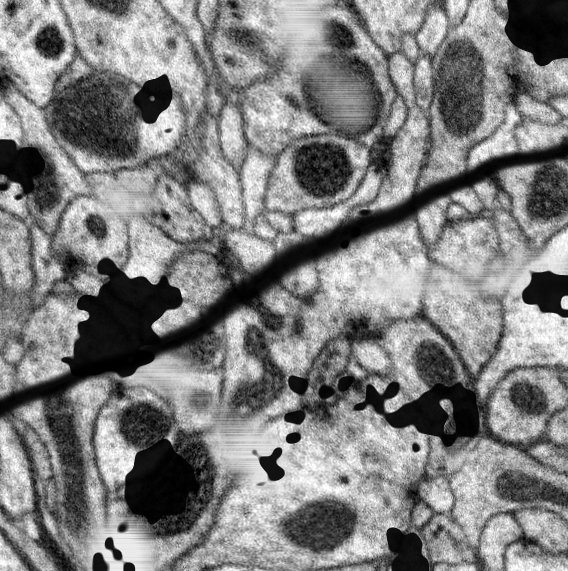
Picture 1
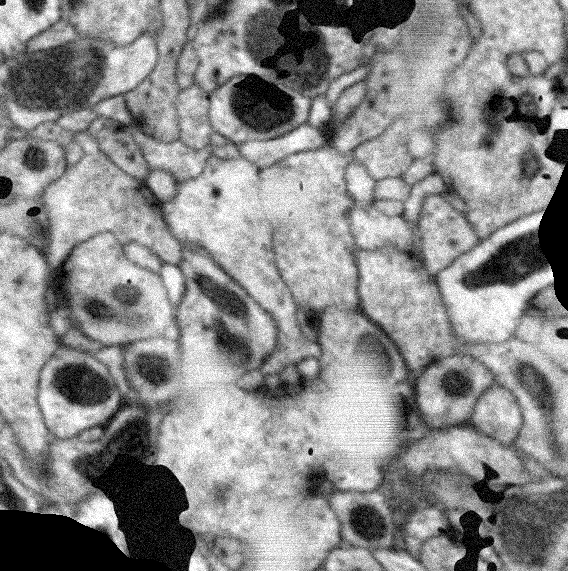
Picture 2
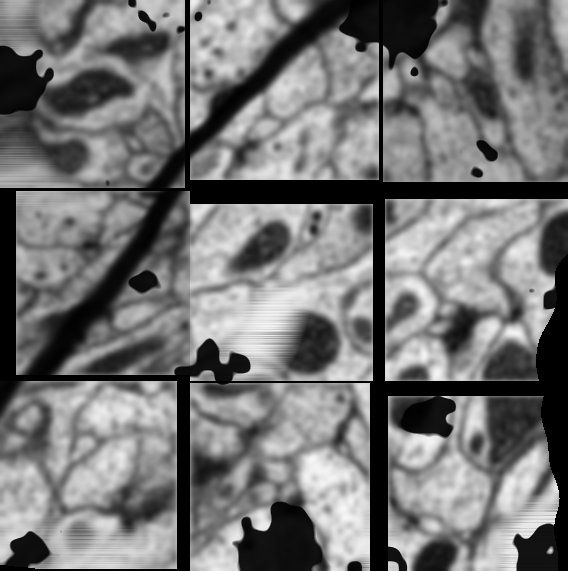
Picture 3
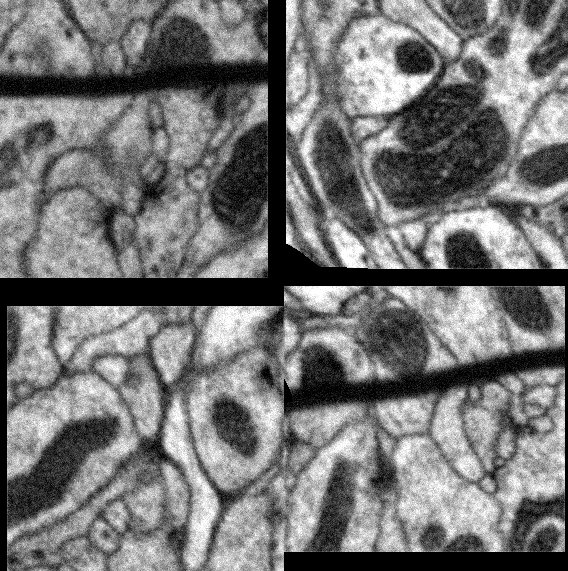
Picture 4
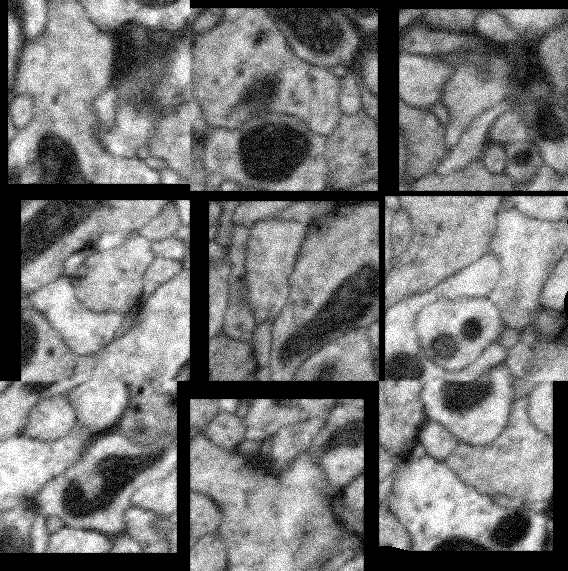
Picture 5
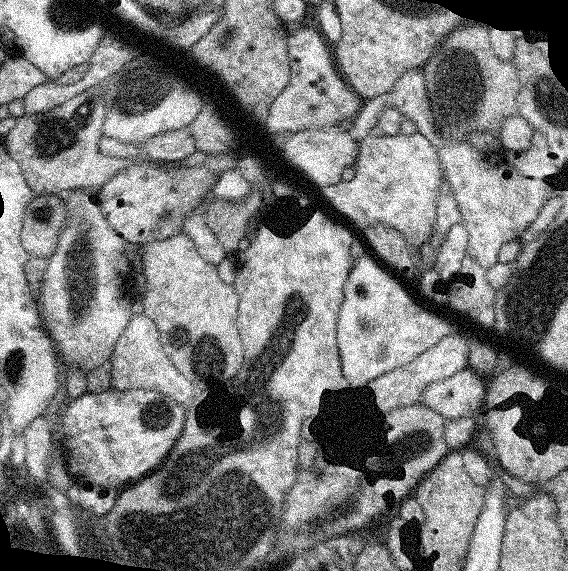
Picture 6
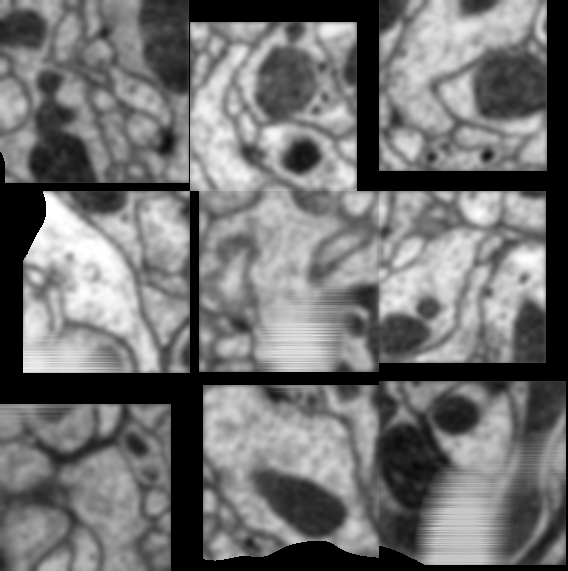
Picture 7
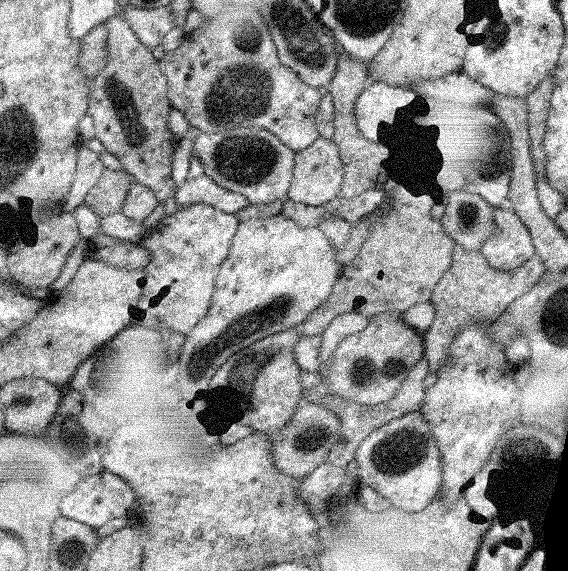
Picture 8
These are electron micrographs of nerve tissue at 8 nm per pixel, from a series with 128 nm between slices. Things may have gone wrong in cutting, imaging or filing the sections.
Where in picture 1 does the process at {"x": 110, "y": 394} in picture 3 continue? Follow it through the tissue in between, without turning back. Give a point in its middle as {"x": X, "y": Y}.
{"x": 439, "y": 494}

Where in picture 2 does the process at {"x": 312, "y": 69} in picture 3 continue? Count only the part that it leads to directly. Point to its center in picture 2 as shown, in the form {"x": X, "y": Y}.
{"x": 193, "y": 105}

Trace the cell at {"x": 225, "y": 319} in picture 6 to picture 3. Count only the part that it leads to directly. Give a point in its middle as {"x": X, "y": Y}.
{"x": 394, "y": 307}

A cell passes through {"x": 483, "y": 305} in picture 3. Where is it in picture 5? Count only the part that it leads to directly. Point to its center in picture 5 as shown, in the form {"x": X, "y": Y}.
{"x": 527, "y": 250}

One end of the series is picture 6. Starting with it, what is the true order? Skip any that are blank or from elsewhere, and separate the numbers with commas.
6, 4, 7, 1, 2, 8, 5, 3

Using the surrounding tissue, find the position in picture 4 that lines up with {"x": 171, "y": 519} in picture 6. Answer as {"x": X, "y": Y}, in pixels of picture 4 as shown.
{"x": 419, "y": 153}

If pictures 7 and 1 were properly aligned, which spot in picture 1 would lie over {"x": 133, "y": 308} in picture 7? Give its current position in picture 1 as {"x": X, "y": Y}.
{"x": 506, "y": 337}

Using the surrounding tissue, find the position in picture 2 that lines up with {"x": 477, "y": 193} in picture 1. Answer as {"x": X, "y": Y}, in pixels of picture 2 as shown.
{"x": 425, "y": 189}

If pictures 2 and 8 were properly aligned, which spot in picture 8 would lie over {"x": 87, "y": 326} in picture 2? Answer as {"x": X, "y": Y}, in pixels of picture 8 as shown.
{"x": 389, "y": 392}

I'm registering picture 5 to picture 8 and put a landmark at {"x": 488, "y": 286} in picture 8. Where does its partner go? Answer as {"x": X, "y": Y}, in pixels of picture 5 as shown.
{"x": 541, "y": 237}

